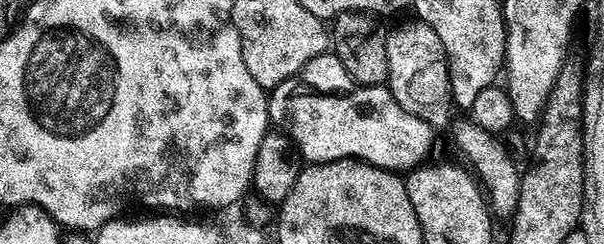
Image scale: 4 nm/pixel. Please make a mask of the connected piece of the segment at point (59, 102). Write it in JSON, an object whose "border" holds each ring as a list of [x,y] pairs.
{"border":[[[53,24],[41,30],[21,72],[27,116],[53,142],[79,142],[97,132],[113,112],[121,86],[121,64],[109,42],[75,24]]]}

